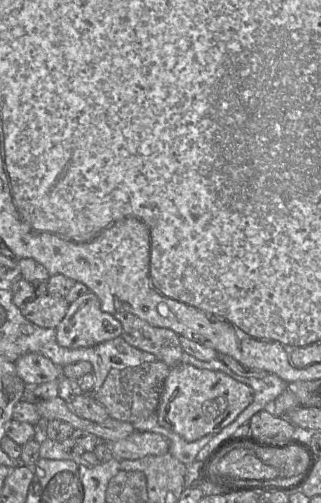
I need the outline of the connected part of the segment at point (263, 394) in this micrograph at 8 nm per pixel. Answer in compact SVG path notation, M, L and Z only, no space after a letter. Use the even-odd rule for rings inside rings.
M221 371L238 382L250 386L254 390L254 400L244 409L239 416L228 426L215 434L211 440L198 452L196 461L212 452L220 443L232 437L234 432L243 424L249 423L256 413L268 409L272 402L287 388L287 383L275 374L268 374L261 379L248 378L231 372Z

